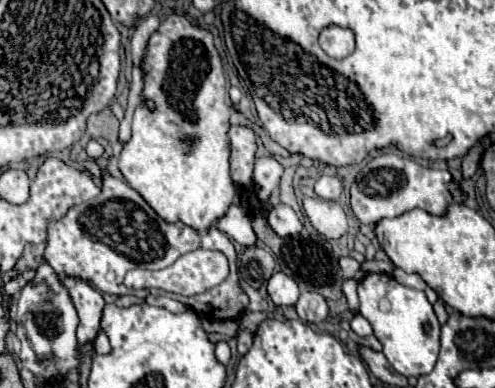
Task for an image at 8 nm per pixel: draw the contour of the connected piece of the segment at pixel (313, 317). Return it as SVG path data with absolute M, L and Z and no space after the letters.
M301 293L295 307L297 307L299 319L305 323L323 323L329 317L327 299L319 293Z

